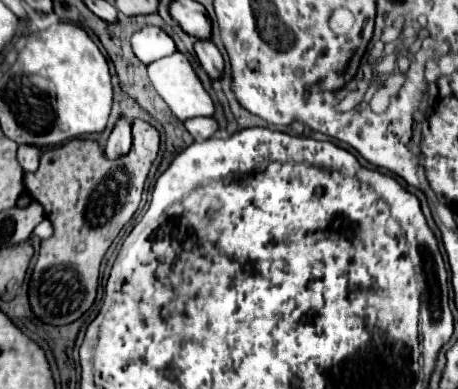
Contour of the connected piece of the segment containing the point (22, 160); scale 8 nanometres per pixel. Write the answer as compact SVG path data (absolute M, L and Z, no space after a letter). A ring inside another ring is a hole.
M21 144L19 146L17 158L19 158L19 164L23 166L25 172L35 172L37 170L37 166L39 166L39 154L41 154L39 148L31 148L29 144Z

